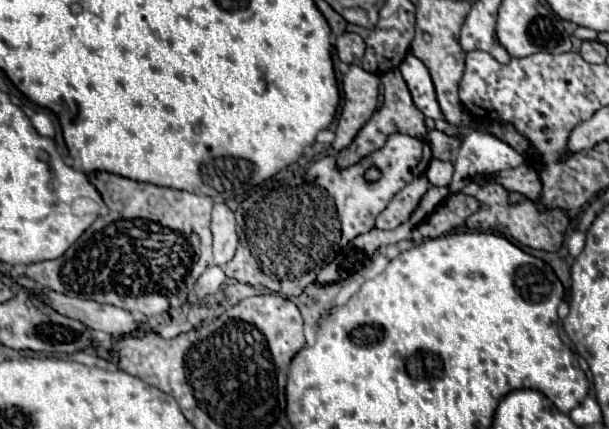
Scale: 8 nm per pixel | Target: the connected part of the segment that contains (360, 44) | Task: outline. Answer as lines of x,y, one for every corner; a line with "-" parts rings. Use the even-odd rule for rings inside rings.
345,33
335,41
337,55
347,65
357,65
365,55
365,41
357,33

